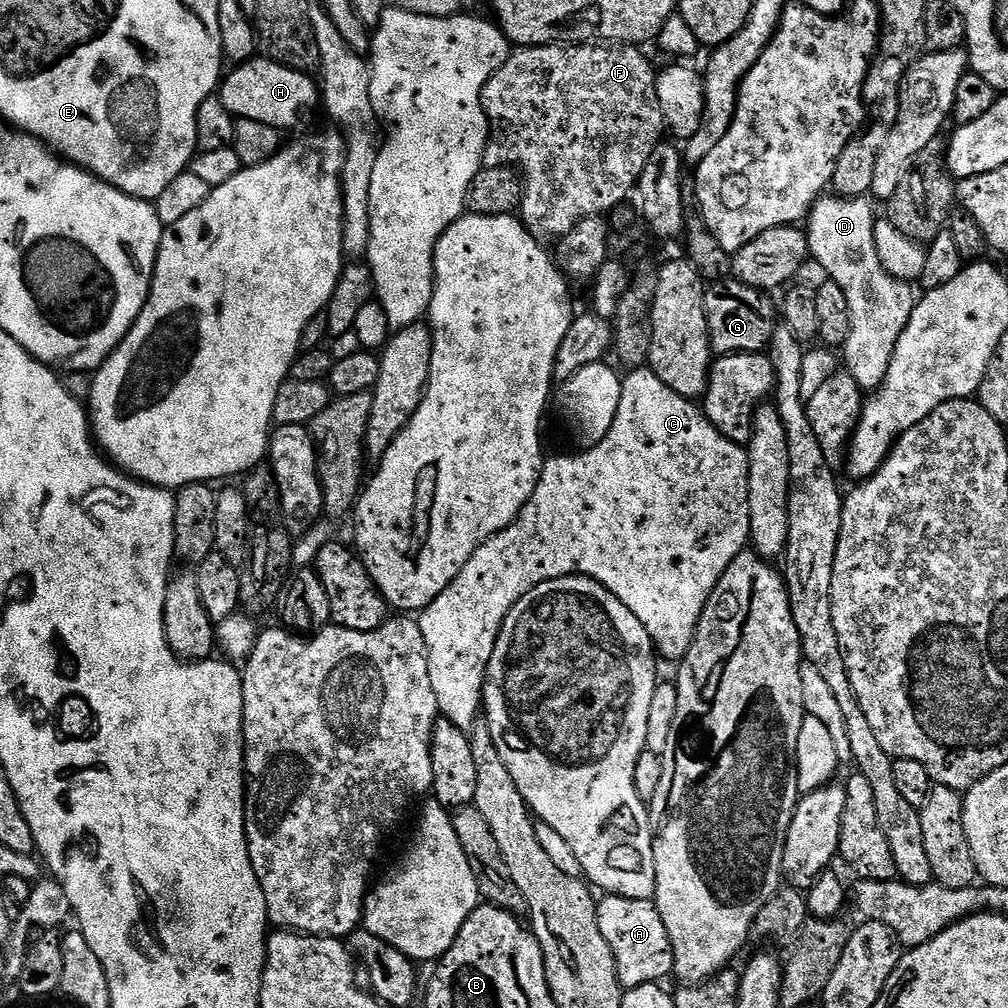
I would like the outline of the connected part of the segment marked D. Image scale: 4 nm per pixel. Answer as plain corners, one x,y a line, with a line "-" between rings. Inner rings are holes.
835,194
821,195
819,199
817,199
816,202
812,205
806,216
806,223
808,222
808,228
806,227
806,243
808,245
811,259
813,261
816,259
817,266
825,272
823,275
827,277
827,279
833,280
833,282
835,282
836,285
838,285
838,287
840,287
842,290
842,294
846,296
846,306
848,307
849,314
849,326
848,337
844,340
842,345
842,351
844,351
844,360
842,356
843,367
846,369
848,374
853,376
854,382
859,384
861,389
872,390
881,383
884,373
887,372
888,362
892,357
894,346
896,345
896,337
900,336
910,314
912,313
912,309
916,307
918,300
915,295
912,297
913,285
911,283
899,280
893,276
889,276
886,269
881,267
879,261
876,260
874,253
874,219
872,220
872,208
867,204
866,201
867,199
864,198
845,198

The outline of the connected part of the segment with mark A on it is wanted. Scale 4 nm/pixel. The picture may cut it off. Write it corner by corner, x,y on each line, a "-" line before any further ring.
601,895
596,905
596,922
614,956
616,976
621,985
654,984
673,975
674,954
666,934
666,922
662,922
662,914
658,914
652,900

